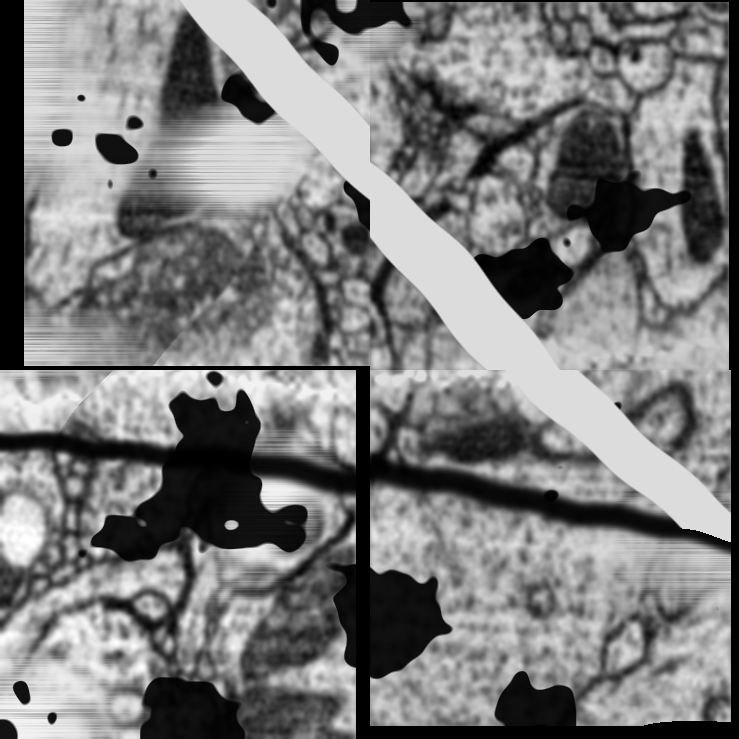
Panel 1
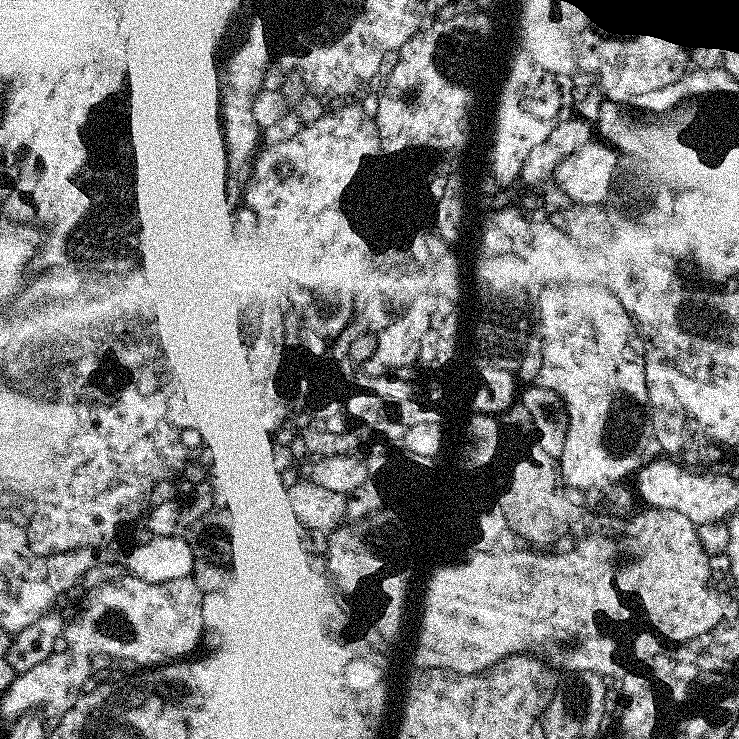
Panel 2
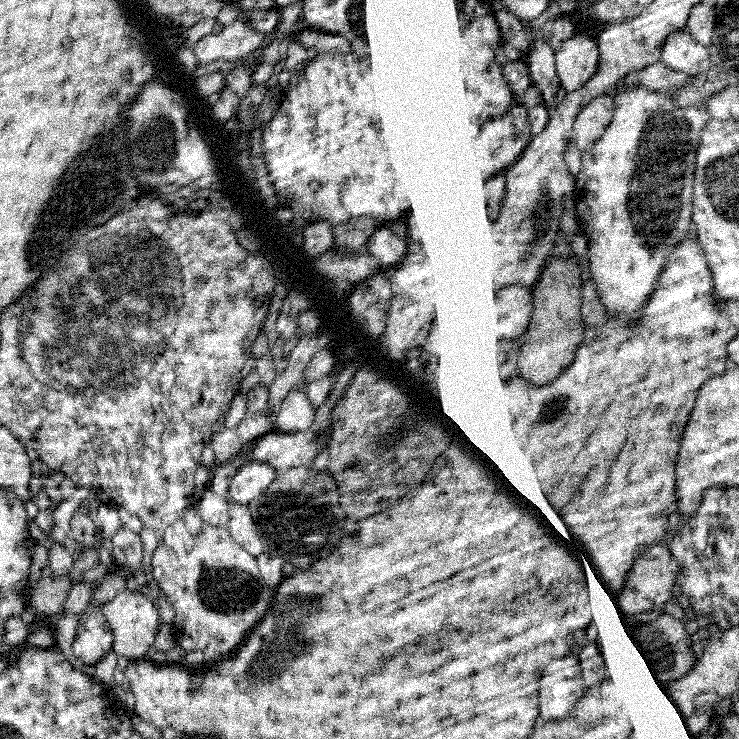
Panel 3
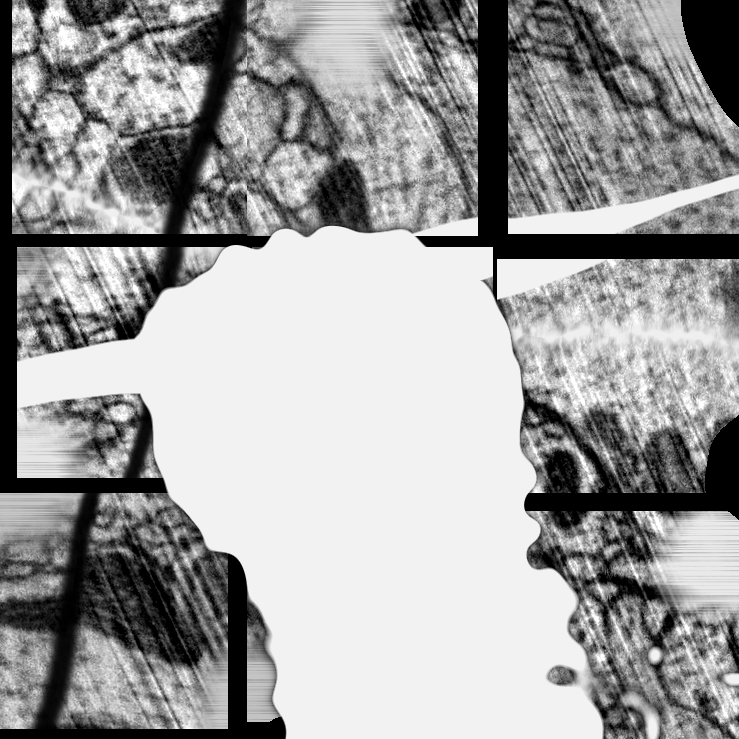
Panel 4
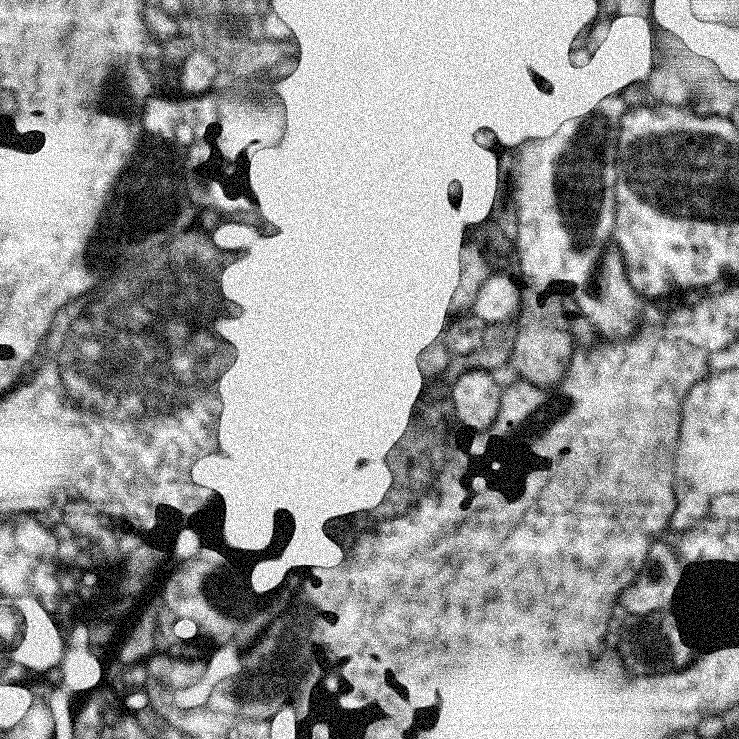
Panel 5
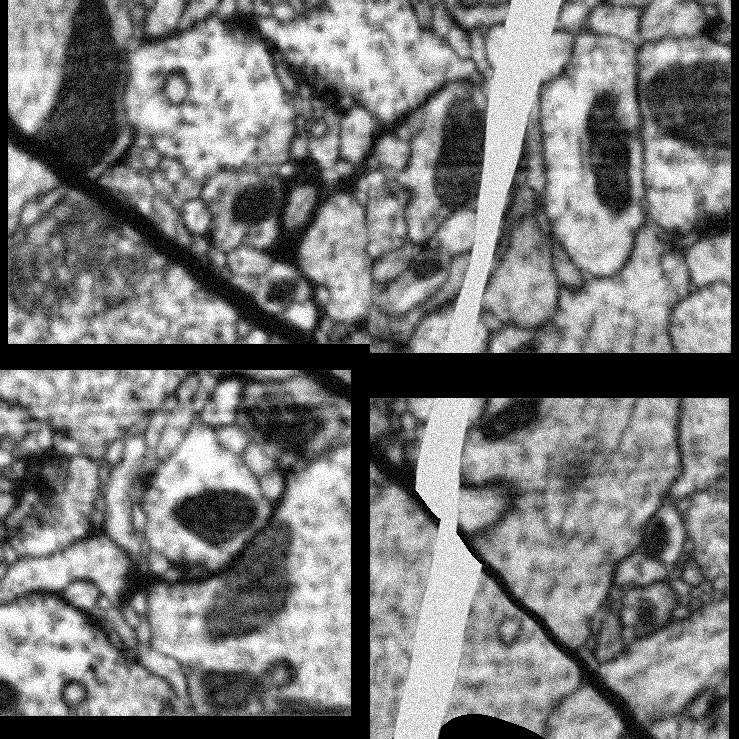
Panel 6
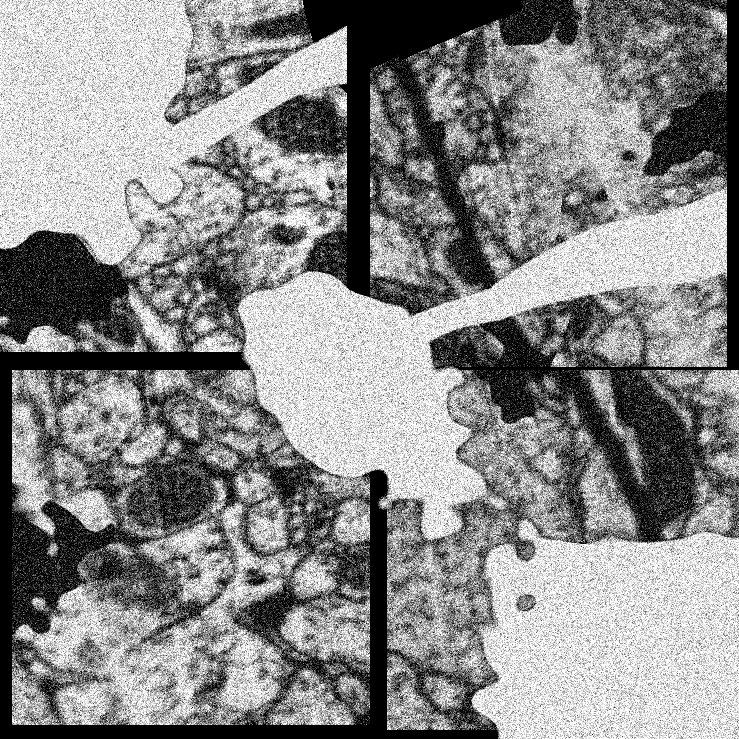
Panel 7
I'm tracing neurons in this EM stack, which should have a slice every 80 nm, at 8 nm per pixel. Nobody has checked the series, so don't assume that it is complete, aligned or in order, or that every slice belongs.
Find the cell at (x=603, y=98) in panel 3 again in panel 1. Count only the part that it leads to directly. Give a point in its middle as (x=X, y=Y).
(x=645, y=67)

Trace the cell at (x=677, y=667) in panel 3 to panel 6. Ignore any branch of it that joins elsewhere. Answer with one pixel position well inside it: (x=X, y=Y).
(x=644, y=611)

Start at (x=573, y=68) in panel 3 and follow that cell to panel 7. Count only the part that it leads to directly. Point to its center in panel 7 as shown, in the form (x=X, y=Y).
(x=356, y=523)

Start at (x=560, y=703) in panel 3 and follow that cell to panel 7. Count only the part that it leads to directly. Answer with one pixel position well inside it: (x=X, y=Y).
(x=445, y=695)

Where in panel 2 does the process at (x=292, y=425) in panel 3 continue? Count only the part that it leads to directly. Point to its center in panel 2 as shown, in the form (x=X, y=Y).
(x=341, y=474)

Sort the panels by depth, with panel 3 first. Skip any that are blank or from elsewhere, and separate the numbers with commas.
3, 5, 6, 1, 4, 2, 7

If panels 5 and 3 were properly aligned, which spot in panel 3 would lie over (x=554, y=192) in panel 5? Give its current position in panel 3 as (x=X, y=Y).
(x=625, y=212)

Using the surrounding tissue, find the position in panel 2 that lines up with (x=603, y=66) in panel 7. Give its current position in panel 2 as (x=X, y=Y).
(x=70, y=398)

